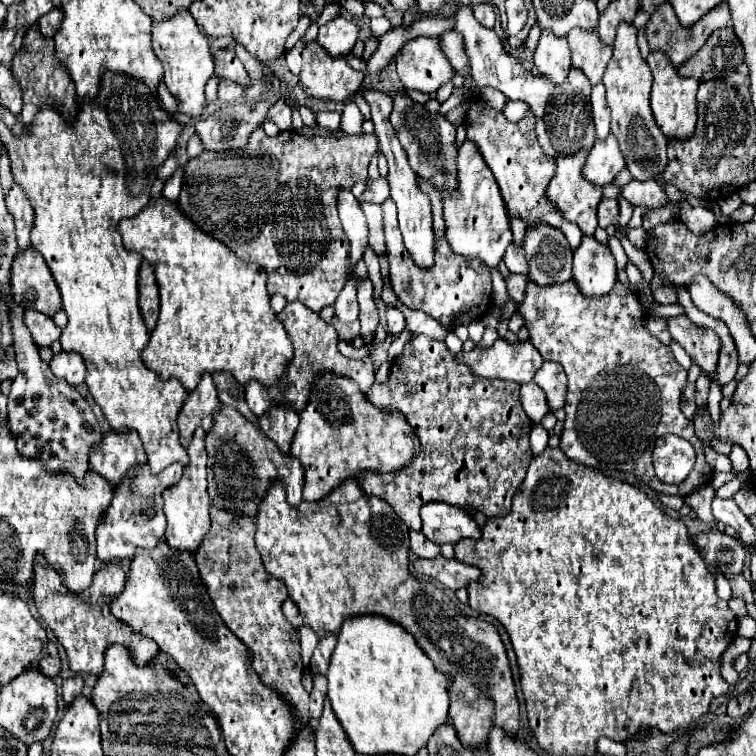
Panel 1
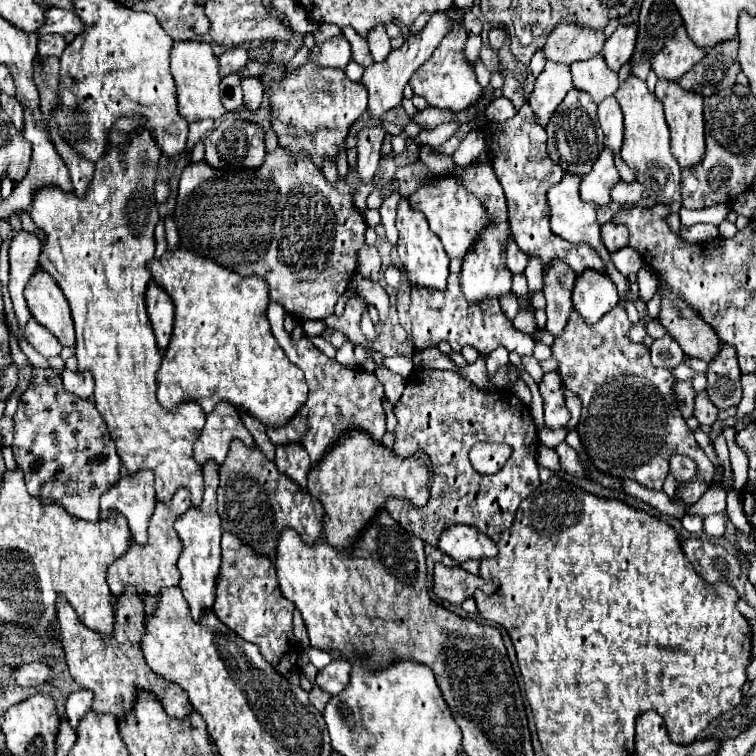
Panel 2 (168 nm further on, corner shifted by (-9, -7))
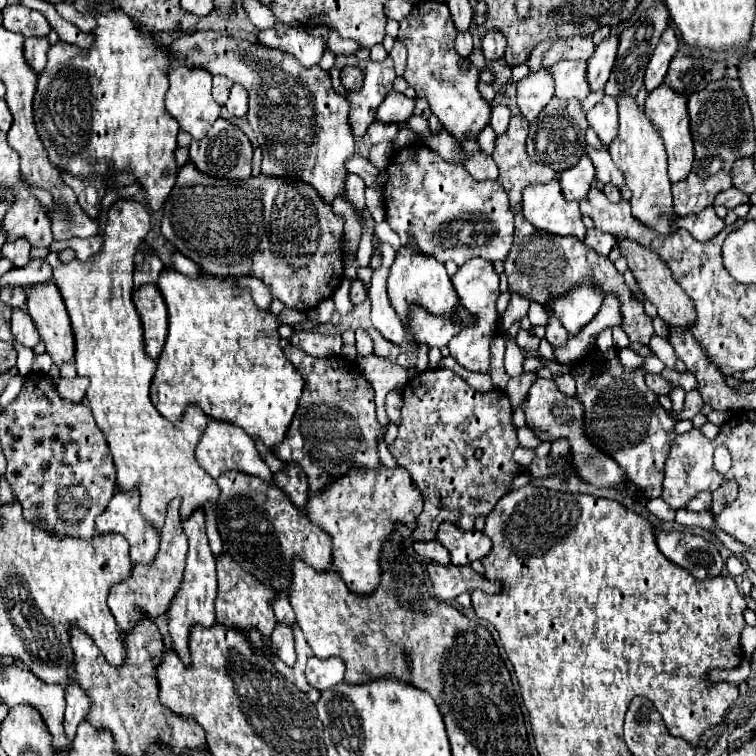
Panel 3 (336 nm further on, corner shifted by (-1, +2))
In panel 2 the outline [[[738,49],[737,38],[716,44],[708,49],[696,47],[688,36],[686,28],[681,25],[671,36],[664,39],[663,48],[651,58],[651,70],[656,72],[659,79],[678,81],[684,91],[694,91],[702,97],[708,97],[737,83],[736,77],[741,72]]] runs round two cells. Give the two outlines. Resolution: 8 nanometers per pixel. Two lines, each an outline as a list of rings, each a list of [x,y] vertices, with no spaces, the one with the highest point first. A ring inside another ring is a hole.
[[[681,25],[664,39],[664,45],[651,58],[651,70],[659,79],[680,80],[706,55],[707,49],[696,47],[686,28]]]
[[[737,38],[708,48],[701,62],[677,80],[678,84],[684,91],[694,91],[702,97],[730,88],[737,83],[736,77],[741,72],[738,49]]]

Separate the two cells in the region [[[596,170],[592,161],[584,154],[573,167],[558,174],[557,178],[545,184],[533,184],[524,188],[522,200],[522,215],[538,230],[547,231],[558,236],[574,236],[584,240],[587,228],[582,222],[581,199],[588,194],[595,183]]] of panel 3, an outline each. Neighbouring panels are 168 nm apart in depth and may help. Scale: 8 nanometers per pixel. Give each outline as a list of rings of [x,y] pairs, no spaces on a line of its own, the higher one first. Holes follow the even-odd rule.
[[[584,154],[573,167],[558,174],[562,196],[566,201],[581,202],[592,184],[595,183],[596,170],[592,161]]]
[[[559,179],[524,188],[522,215],[538,230],[558,236],[574,236],[584,240],[587,228],[582,222],[580,203],[566,201],[560,190]]]

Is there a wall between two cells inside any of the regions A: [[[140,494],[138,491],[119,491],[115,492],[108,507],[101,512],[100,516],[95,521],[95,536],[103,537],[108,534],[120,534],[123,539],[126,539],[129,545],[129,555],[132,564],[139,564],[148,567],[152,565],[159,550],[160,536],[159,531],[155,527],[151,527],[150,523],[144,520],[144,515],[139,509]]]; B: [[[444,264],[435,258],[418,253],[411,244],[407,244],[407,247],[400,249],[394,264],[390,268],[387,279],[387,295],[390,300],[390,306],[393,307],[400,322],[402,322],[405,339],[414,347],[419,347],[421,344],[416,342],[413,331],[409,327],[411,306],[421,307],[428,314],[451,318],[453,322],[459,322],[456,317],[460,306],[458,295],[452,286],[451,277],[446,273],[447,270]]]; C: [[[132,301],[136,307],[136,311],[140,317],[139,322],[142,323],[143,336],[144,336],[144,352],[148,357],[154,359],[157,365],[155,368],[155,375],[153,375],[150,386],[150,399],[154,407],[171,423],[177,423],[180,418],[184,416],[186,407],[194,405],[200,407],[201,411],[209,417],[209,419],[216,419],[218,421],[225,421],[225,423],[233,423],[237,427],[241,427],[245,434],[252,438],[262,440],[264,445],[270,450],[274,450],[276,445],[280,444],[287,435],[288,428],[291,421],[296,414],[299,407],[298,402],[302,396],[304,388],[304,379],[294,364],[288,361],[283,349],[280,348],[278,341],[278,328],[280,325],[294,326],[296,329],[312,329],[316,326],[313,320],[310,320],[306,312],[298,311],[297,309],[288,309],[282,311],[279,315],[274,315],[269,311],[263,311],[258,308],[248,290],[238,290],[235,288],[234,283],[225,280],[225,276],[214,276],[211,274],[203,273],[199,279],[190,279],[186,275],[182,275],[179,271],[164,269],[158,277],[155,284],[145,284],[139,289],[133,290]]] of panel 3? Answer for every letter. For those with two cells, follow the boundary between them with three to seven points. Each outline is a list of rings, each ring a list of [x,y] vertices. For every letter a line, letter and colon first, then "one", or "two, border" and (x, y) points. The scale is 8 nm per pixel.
A: one
B: one
C: two, border (155, 283), (166, 305), (167, 312), (167, 335), (157, 360)

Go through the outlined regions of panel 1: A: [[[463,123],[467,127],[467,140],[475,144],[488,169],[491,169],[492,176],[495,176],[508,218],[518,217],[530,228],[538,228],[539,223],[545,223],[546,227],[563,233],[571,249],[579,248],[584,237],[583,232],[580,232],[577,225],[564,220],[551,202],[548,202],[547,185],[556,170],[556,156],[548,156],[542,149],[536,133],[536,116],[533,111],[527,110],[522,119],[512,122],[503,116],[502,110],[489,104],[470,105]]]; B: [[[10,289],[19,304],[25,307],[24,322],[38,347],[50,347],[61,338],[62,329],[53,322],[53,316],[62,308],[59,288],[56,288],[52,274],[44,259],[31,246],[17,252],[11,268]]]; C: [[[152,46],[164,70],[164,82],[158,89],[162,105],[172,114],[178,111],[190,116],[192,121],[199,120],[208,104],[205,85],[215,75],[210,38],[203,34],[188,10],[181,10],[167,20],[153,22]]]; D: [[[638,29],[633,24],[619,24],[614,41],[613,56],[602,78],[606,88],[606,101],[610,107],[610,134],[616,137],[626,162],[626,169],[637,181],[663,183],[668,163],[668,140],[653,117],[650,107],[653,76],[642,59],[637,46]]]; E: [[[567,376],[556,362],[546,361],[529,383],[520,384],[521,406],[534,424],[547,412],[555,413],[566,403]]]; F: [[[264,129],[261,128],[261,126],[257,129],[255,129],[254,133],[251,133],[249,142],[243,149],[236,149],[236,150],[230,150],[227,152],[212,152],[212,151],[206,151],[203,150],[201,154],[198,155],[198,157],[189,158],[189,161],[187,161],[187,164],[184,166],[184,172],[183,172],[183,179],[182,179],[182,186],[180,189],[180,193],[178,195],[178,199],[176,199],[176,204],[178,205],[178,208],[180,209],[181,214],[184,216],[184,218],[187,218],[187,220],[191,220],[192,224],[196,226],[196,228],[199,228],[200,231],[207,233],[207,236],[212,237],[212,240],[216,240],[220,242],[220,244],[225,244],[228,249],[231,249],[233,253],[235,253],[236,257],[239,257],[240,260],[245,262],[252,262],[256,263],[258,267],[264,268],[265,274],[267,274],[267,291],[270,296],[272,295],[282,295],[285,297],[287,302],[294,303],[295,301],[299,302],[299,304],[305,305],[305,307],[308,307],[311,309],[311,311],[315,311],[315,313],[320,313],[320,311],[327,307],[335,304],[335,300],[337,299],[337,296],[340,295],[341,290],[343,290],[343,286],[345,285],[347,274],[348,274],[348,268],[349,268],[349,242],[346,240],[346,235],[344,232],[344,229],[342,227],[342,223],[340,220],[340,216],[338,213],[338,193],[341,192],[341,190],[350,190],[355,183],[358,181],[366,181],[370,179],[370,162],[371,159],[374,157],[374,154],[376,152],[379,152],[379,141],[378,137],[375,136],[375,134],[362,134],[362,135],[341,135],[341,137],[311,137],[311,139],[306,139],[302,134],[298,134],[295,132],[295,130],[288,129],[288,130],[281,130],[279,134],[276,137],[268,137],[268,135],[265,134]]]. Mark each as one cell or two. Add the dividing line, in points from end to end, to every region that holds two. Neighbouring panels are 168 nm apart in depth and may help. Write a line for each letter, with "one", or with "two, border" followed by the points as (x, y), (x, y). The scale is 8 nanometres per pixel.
A: one
B: two, border (26, 310), (33, 308), (52, 318)
C: two, border (164, 82), (163, 84), (167, 92), (175, 100), (176, 110)
D: one
E: two, border (532, 379), (544, 394), (549, 411)
F: one

